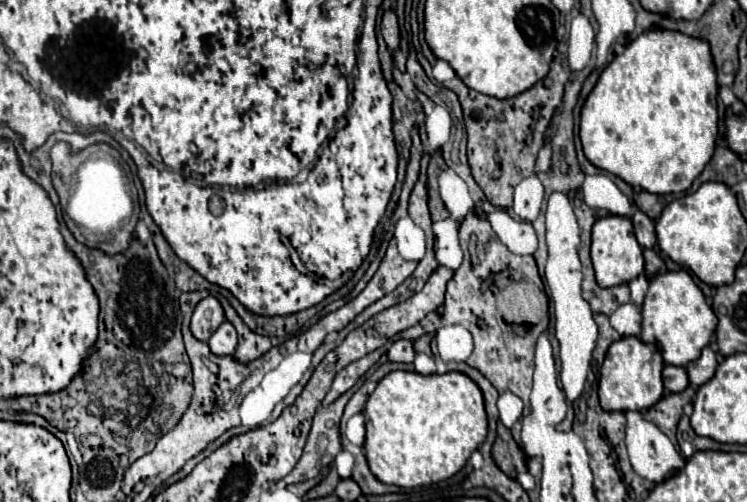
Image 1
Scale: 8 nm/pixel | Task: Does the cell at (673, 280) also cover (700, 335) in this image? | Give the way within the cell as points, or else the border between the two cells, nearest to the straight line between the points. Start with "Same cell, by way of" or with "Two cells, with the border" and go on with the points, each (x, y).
Same cell, by way of (691, 293), (697, 326)

